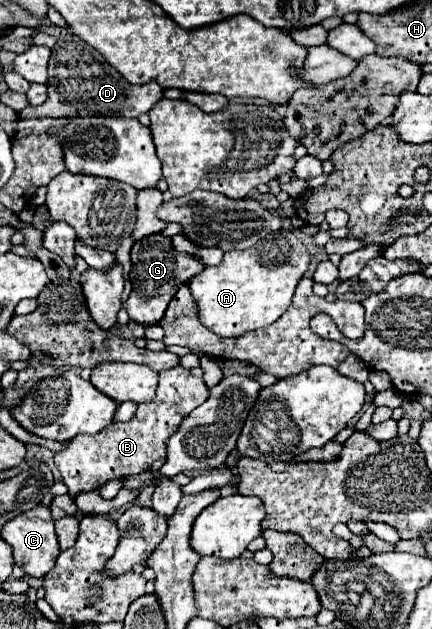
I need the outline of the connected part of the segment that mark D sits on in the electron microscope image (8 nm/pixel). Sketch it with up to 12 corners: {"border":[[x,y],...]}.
{"border":[[72,33],[52,47],[54,105],[20,121],[76,115],[140,117],[164,97],[156,81],[128,83]]}

